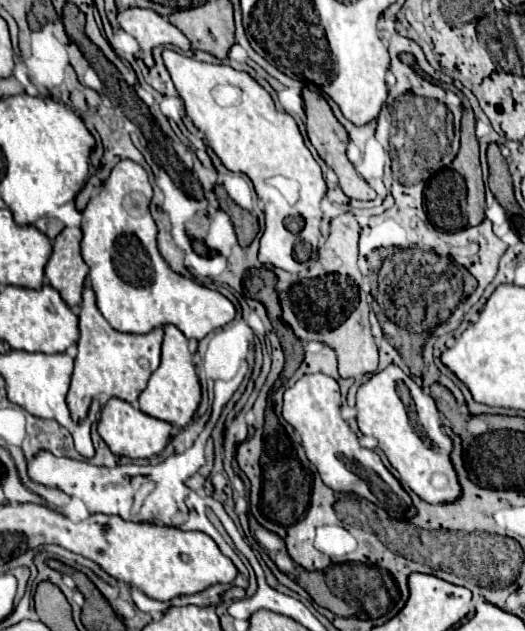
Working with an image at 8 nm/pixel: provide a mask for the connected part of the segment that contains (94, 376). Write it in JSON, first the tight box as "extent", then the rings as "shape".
{"extent":[66,286,164,422],"shape":[[[84,286],[82,290],[82,304],[80,304],[78,318],[80,318],[78,354],[74,358],[72,382],[66,396],[74,422],[82,422],[86,418],[90,402],[100,392],[106,392],[108,396],[116,396],[130,404],[136,404],[140,392],[146,388],[150,374],[160,364],[160,344],[164,334],[162,328],[150,330],[148,334],[126,334],[126,332],[114,330],[96,308],[94,290],[90,286]]]}

